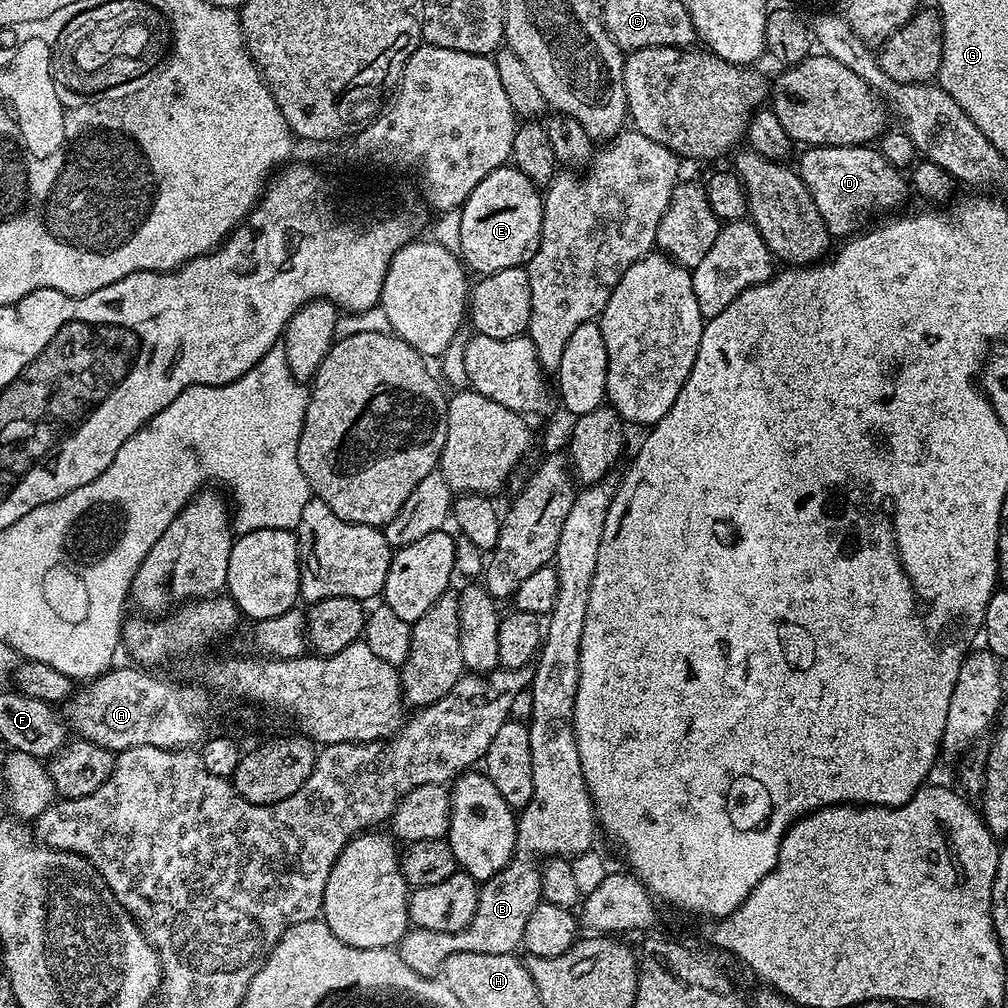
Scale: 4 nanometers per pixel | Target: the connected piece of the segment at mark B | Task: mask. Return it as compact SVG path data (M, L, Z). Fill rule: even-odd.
M608 474L603 478L595 480L593 484L581 487L574 498L574 506L570 506L570 514L566 514L566 523L562 526L562 535L558 537L558 550L556 551L556 559L554 567L558 574L558 594L551 612L546 617L546 631L542 636L542 643L539 653L534 661L532 668L532 682L530 691L534 698L534 710L532 711L531 720L527 721L528 733L530 734L530 766L532 767L532 777L534 778L534 794L530 798L527 806L519 809L518 819L516 822L516 855L512 861L506 865L498 874L494 874L494 878L483 881L480 884L480 893L478 894L478 910L474 910L474 918L470 922L470 926L466 926L457 932L439 932L438 930L422 930L421 928L412 928L407 934L400 939L398 951L402 962L406 962L406 966L410 966L415 973L422 976L436 978L443 973L446 958L450 958L450 954L506 954L513 955L523 945L524 935L526 934L526 922L530 922L530 914L534 914L534 910L542 902L542 882L540 881L540 869L542 861L545 858L571 858L589 851L593 847L592 839L598 833L598 821L596 819L596 807L592 804L592 795L588 793L586 786L586 778L582 774L582 758L578 758L578 742L574 734L574 726L572 725L572 715L574 714L574 698L578 694L578 654L580 653L580 639L582 638L582 626L586 624L586 606L590 602L590 586L594 582L594 574L598 566L598 546L602 546L602 530L606 530L606 514L610 510L610 502L614 502L614 494L616 488L620 485L620 476L616 474Z

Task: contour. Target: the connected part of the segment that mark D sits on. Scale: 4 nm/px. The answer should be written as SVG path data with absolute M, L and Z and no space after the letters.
M822 144L819 146L805 147L801 152L804 153L802 153L800 156L800 164L798 163L798 171L800 173L800 177L802 178L802 182L806 186L806 190L810 190L810 198L814 198L814 206L818 206L818 214L822 214L822 222L826 222L829 233L831 233L833 237L851 237L853 233L857 231L858 225L856 225L856 223L859 222L860 215L862 215L863 212L884 212L880 214L891 213L893 210L896 210L891 210L891 208L898 207L899 204L907 198L908 192L910 196L910 184L909 181L906 179L905 173L901 171L901 169L895 168L892 163L889 162L889 160L887 160L887 158L885 158L885 156L883 156L875 147L865 146L862 144L855 144L854 146L826 146L825 144Z

